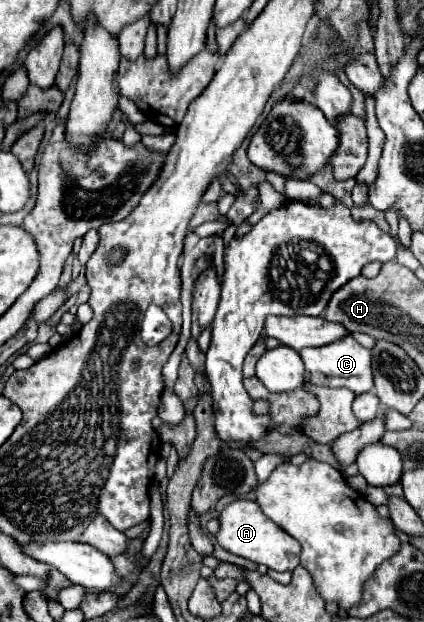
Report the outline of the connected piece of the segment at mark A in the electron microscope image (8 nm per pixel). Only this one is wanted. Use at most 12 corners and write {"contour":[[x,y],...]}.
{"contour":[[250,499],[226,505],[216,541],[274,571],[300,565],[300,543]]}

